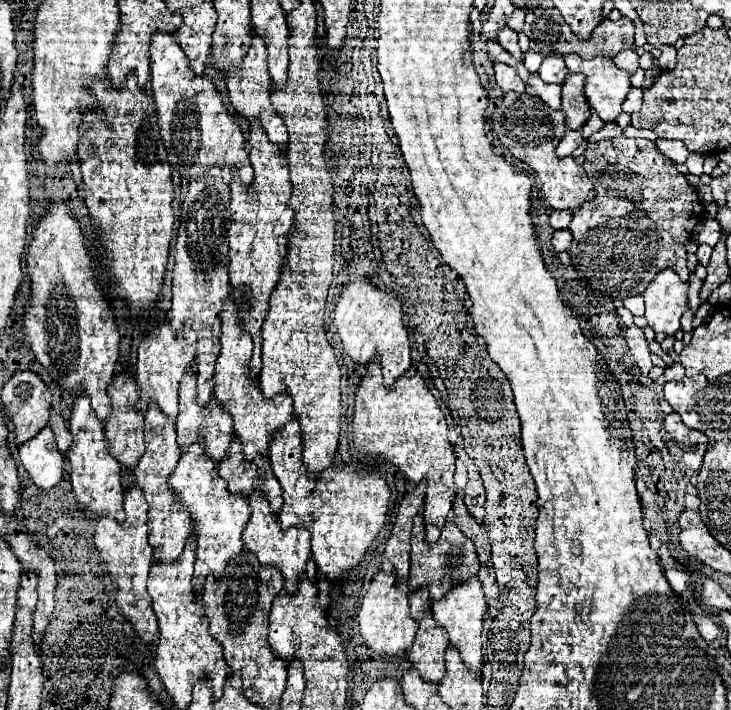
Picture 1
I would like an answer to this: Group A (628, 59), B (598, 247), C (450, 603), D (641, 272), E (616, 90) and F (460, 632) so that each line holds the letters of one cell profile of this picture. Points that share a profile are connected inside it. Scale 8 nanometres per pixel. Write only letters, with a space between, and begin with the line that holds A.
A
B D
C F
E

